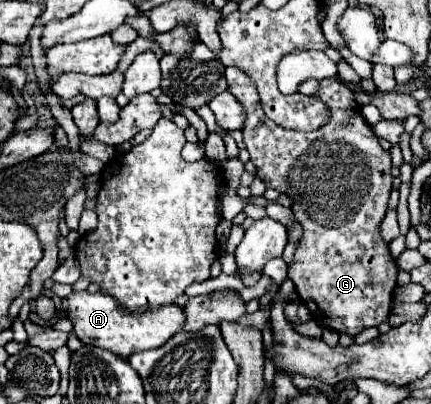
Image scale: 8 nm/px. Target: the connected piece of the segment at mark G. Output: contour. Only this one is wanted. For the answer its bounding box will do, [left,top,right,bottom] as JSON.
[226,67,398,335]

